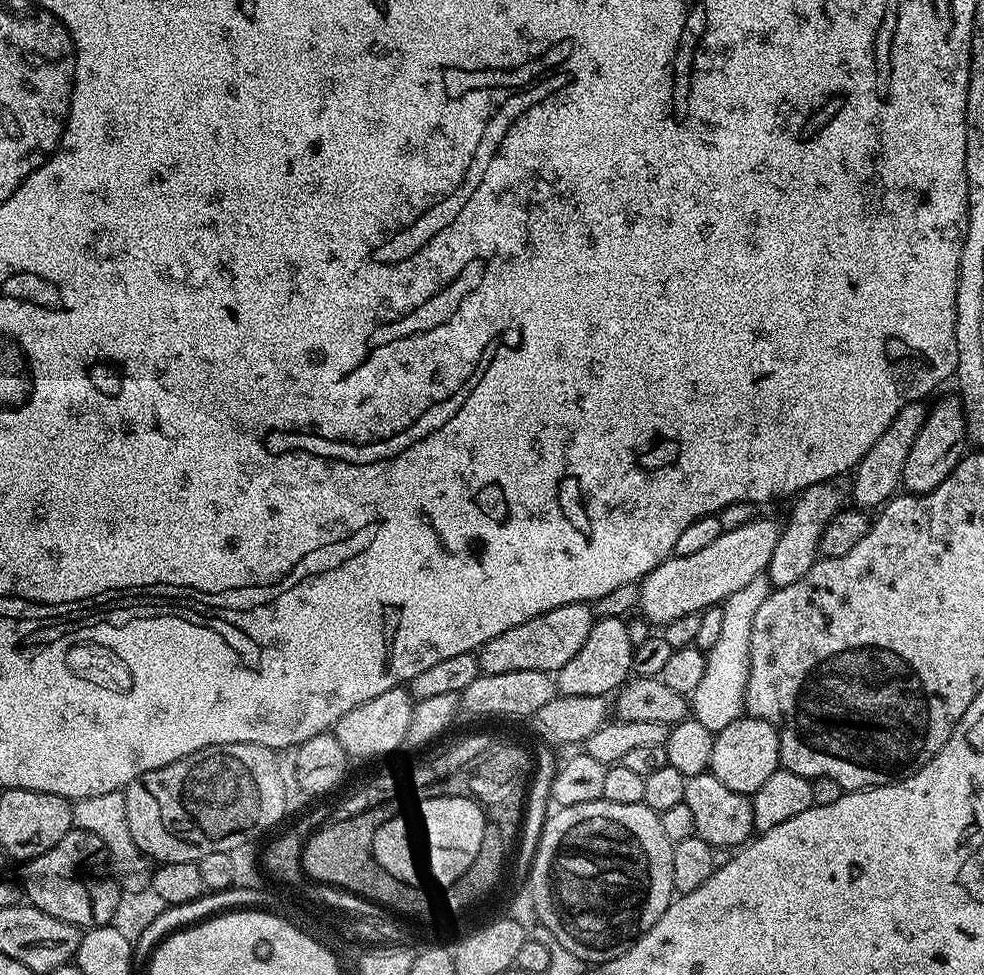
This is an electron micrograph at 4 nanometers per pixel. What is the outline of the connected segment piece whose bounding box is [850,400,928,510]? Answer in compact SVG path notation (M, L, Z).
M915 400L904 404L902 410L898 410L898 414L894 414L894 422L890 422L890 426L886 426L882 438L878 438L878 442L874 442L874 446L870 446L868 453L861 458L851 477L851 479L853 478L852 488L850 484L851 499L853 496L857 500L853 501L861 509L872 510L872 507L875 509L877 506L883 506L897 495L904 478L906 458L910 458L910 446L914 446L914 438L918 438L927 417L928 408L921 401Z

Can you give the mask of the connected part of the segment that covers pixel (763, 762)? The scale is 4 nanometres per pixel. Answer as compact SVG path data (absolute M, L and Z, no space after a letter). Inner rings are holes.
M750 715L730 722L726 730L715 733L714 754L710 754L710 762L712 775L718 778L718 782L730 786L730 790L745 794L757 792L762 782L781 767L780 739L776 728L770 722Z

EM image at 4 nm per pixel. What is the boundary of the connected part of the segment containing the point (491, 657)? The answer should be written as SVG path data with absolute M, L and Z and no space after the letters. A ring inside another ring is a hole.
M587 603L563 604L546 614L538 614L510 630L502 630L498 638L490 638L478 650L483 675L510 674L514 670L538 670L555 674L578 650L590 634L594 623L591 607Z

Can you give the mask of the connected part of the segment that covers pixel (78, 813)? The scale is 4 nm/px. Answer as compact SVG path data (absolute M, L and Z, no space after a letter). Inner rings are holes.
M123 791L94 794L94 798L75 801L72 806L72 822L75 827L90 834L98 834L98 838L102 838L108 851L108 863L121 892L137 893L151 889L154 861L142 850L138 850L138 842L130 838L130 826L126 823L126 798Z

